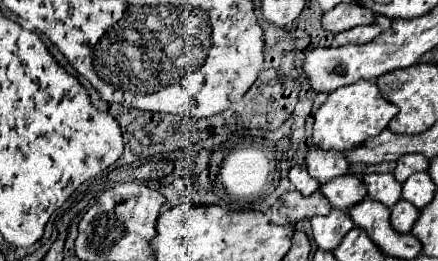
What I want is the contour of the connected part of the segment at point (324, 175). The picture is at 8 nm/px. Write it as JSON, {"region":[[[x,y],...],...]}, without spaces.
{"region":[[[312,143],[306,153],[306,167],[314,179],[324,183],[332,177],[344,175],[348,171],[348,159],[344,157],[344,153],[324,151]]]}

